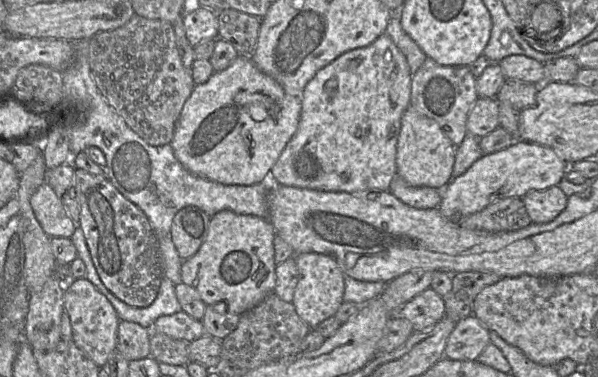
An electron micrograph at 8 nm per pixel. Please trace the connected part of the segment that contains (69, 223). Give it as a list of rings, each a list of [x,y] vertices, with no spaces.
[[[44,182],[31,196],[34,215],[43,231],[50,237],[72,237],[75,224],[52,187]]]

